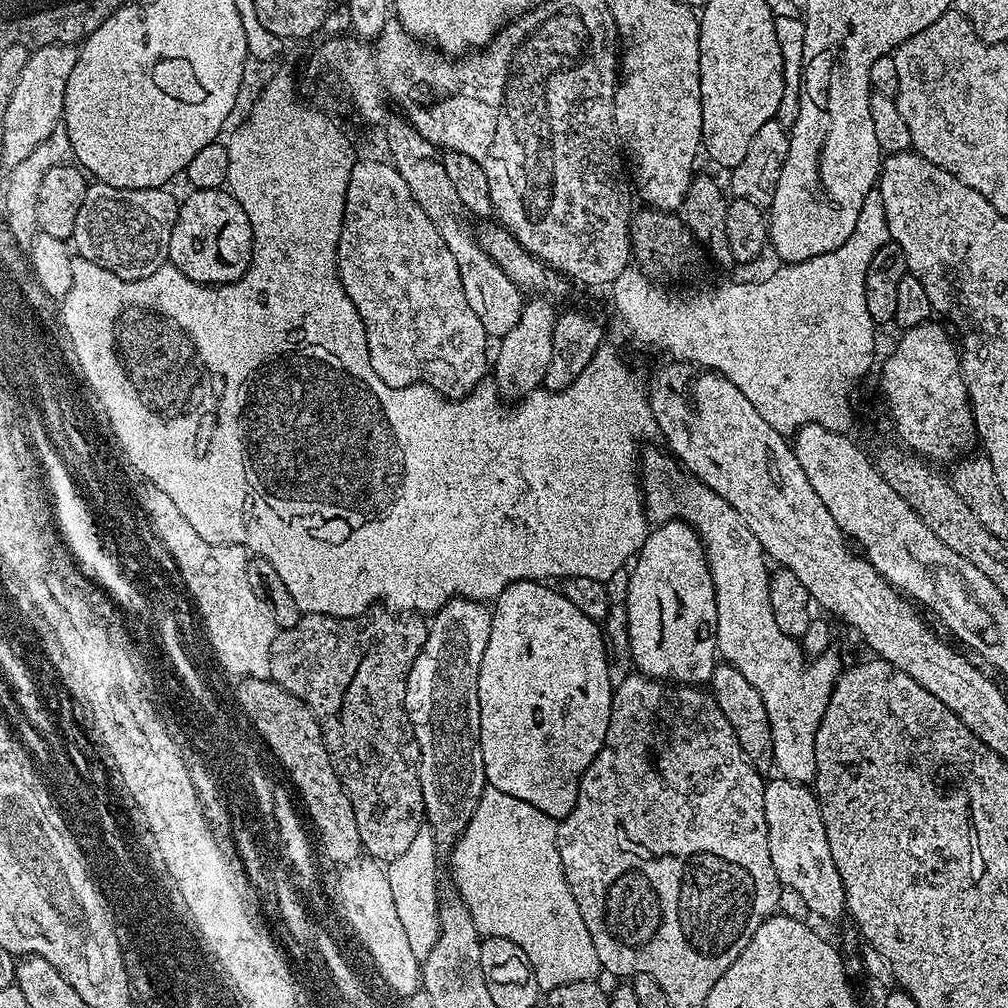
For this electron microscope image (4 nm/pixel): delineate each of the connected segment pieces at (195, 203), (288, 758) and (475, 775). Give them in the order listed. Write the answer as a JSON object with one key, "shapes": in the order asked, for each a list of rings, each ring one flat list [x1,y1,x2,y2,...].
{"shapes":[[[197,188,189,193,189,196,185,200,181,199,178,204,176,221,168,239,167,259,187,280,213,286,233,284,238,278,242,278,242,274,246,274,252,261,252,227,246,218,246,210,242,210,232,193,224,188]],[[249,681,241,688,241,700,249,712,248,723,252,728,256,727,258,735,264,739,264,744,276,755,276,760,288,771,292,779,294,792,302,794,308,801,308,808,315,817,315,835,320,836,320,848,328,860,333,860,339,866,347,866,362,856,360,847,360,835,358,834,358,822,354,822,354,806,348,797,348,791,342,786,340,775,334,770,330,754,324,745,320,722,311,708,307,708,300,699,292,692,285,695,280,689,272,688,271,685,259,684,256,681]],[[457,598,447,600,431,617,426,642,422,650,416,656,414,666,408,675,406,682,406,702,404,709,408,715,408,720,412,724,412,733,416,739,416,750,418,753,418,767,420,769,420,785,422,786,422,798,424,799,424,814,427,827,430,829,437,845,455,845,456,841,463,836,468,829,470,818,480,801,480,795,484,793,486,781,484,778,484,763,482,762,482,750,480,749,480,707,478,706,478,670,482,662,482,654,486,654,486,642,490,642,490,630,492,629,492,608,487,603,478,600,465,600]]]}

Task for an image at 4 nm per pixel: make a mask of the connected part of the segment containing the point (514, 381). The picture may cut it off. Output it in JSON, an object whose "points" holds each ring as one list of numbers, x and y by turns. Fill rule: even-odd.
{"points":[[525,303,518,323,514,330,510,330,505,336,499,337,494,348,494,383,501,397,519,398,525,392,543,385,546,378,546,366,550,366,550,353,554,342,554,326,556,325,557,309,547,308,547,303]]}

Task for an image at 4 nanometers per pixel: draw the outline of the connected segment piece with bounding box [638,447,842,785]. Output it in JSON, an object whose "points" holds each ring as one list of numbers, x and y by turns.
{"points":[[663,447,660,448,648,448,645,452,643,449,638,456,638,483,644,497,644,515,653,525,665,524,668,520,681,520,698,534,708,559,710,578,714,582,714,598,718,606,716,651,719,659,723,663,732,664,734,670,742,673,750,686,754,686,754,690,762,694,762,706,766,706,766,714,770,718,770,734,774,738,775,771,785,780,811,785,816,779,814,738,818,734,822,714,826,714,832,685,842,671,840,656,835,650,829,650,809,659,804,655,801,641,797,637,782,634,778,622,774,622,774,610,770,610,770,564,758,538,754,538,750,526,742,522,742,514,738,514,738,510,734,510,734,506,726,502,726,498,714,494,714,490,685,471]]}

